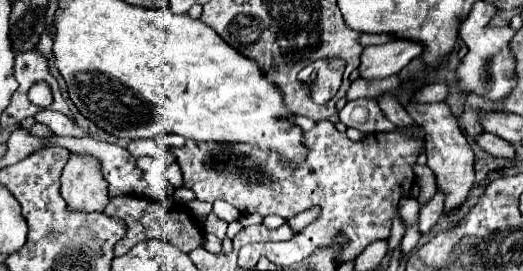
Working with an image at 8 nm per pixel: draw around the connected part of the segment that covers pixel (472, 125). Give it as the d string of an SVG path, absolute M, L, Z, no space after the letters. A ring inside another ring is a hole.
M463 112L463 114L459 116L459 126L461 126L461 130L463 130L465 134L469 134L469 136L475 136L475 134L481 134L481 132L483 132L481 126L479 126L479 116L477 116L477 112Z

